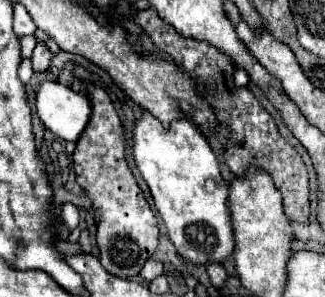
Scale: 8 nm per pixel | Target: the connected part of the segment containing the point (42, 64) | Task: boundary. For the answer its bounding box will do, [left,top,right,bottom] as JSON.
[31,44,53,72]

